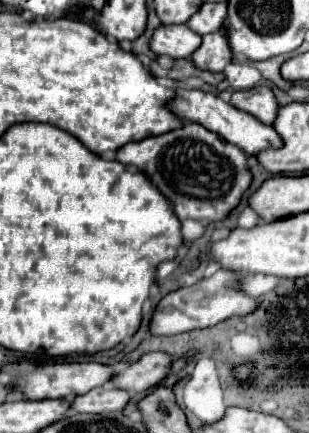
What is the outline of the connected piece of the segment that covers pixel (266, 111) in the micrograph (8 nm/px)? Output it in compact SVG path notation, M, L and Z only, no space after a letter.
M254 86L250 90L232 92L230 104L242 112L254 114L254 118L258 118L262 124L272 124L278 110L276 98L268 86Z

